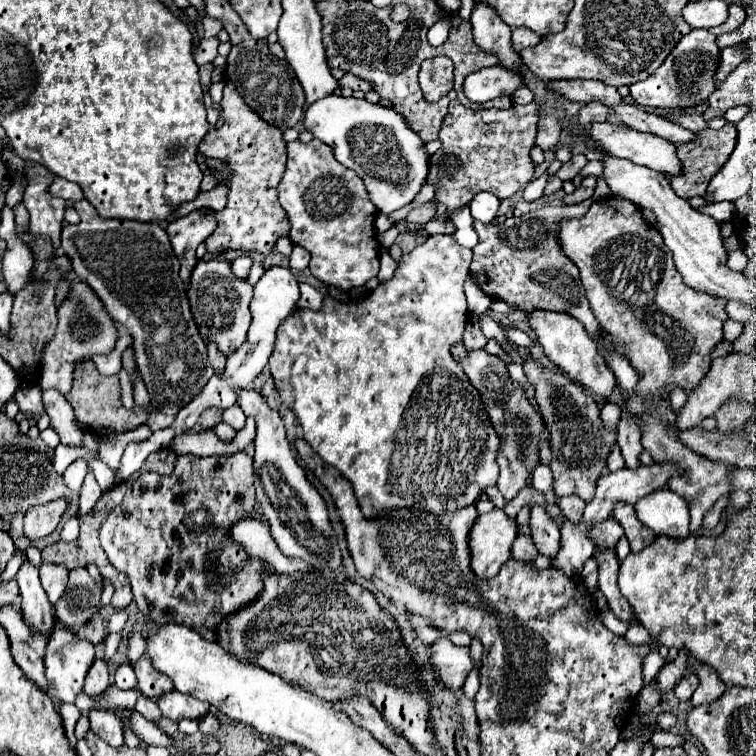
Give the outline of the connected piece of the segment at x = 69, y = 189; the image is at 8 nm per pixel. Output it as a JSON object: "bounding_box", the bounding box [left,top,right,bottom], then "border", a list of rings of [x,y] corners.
{"bounding_box":[49,178,83,202],"border":[[[55,178],[55,182],[51,184],[49,192],[51,192],[53,196],[59,196],[59,198],[67,200],[67,202],[77,202],[77,200],[83,198],[81,188],[79,188],[75,182],[69,182],[69,180],[65,180],[65,178]]]}

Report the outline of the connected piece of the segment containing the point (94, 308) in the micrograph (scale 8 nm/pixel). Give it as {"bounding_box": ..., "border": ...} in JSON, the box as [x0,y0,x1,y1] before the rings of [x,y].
{"bounding_box":[41,280,117,394],"border":[[[73,280],[69,298],[59,306],[59,326],[55,336],[43,350],[43,368],[41,368],[41,382],[43,390],[61,390],[67,394],[73,384],[73,370],[75,362],[81,358],[91,358],[93,354],[109,354],[117,342],[117,326],[105,312],[105,306],[97,298],[97,294],[83,282]]]}

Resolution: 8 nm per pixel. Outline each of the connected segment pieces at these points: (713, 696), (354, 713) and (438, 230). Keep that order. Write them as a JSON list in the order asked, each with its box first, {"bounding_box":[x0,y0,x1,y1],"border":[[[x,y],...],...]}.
[{"bounding_box":[691,664,727,706],"border":[[[705,664],[699,666],[697,676],[699,676],[699,686],[691,696],[693,706],[709,704],[709,702],[721,698],[721,694],[725,694],[727,686],[725,686],[725,682],[721,682],[717,670],[713,670],[711,666],[705,666]]]},{"bounding_box":[343,696,397,748],"border":[[[355,696],[345,702],[343,710],[347,712],[347,716],[351,718],[353,724],[369,730],[375,736],[375,740],[379,740],[383,746],[387,746],[387,748],[395,746],[395,742],[397,742],[395,730],[391,726],[387,726],[387,722],[381,718],[381,714],[377,710],[373,710],[371,702],[365,702],[365,698]]]},{"bounding_box":[423,220,455,234],"border":[[[431,220],[423,228],[427,234],[453,234],[455,232],[455,226],[451,222],[439,222],[439,220]]]}]

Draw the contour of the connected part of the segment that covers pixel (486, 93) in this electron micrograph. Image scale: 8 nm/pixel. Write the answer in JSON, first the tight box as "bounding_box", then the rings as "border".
{"bounding_box":[463,66,527,102],"border":[[[501,66],[483,68],[465,78],[463,90],[471,102],[487,102],[499,96],[513,96],[515,90],[527,86],[521,74],[513,70],[505,70]]]}

